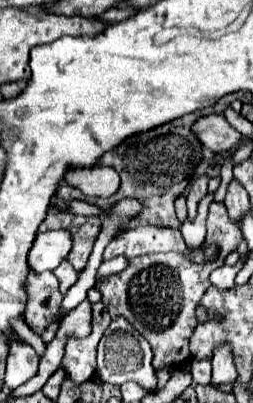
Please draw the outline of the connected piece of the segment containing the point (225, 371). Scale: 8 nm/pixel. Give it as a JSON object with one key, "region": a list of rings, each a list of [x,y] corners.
{"region":[[[227,345],[215,349],[213,353],[213,379],[211,385],[219,387],[219,385],[233,385],[237,379],[237,369],[233,365],[233,357],[231,357],[231,349]]]}

